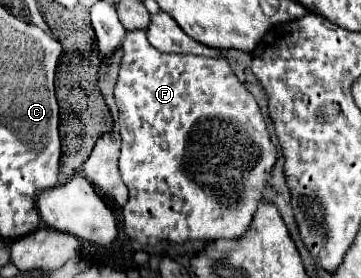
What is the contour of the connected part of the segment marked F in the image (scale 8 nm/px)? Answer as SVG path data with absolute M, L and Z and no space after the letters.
M134 30L128 32L122 44L124 56L120 62L120 74L118 74L118 82L114 88L114 98L118 102L118 126L120 126L120 136L122 136L122 152L120 152L120 160L118 160L118 168L122 174L124 184L130 190L130 200L124 206L122 214L124 214L124 232L128 234L128 238L140 242L140 244L156 244L160 240L170 240L170 242L178 242L184 244L186 240L232 240L232 238L240 238L252 218L254 212L262 200L262 192L266 188L266 180L276 164L276 148L274 142L270 140L270 132L266 128L264 116L254 100L254 96L244 88L244 84L236 78L234 70L230 68L230 64L224 58L200 58L200 56L192 56L192 54L164 54L156 48L150 46L146 32L144 30Z

